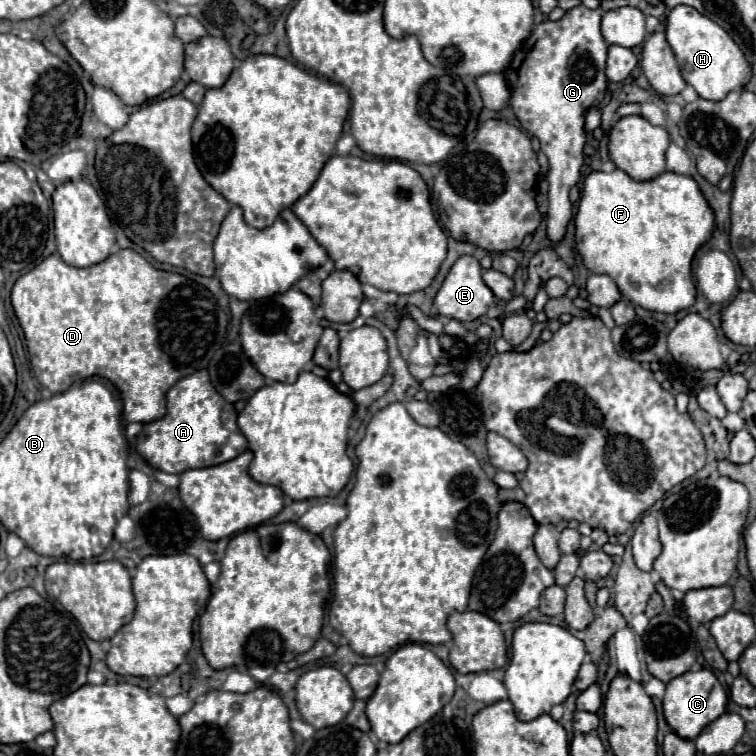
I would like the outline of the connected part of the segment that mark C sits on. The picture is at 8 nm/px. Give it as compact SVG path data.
M708 668L690 670L684 676L676 676L676 680L670 680L664 694L664 718L670 724L670 728L680 736L694 740L708 724L712 724L718 716L726 712L726 692L718 678Z

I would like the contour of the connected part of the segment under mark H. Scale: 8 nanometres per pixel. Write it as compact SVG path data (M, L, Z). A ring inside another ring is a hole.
M684 4L672 8L666 16L666 40L672 46L682 78L694 86L700 98L722 100L728 92L744 88L752 78L752 68L746 62L742 50L734 44L728 32L716 22L708 20L696 8Z

